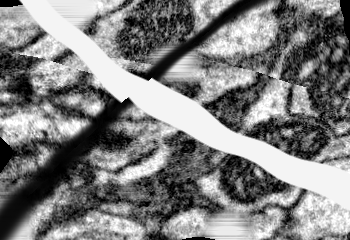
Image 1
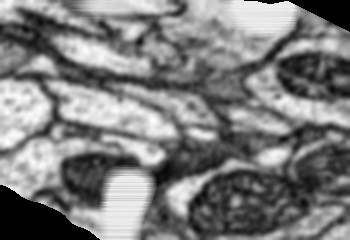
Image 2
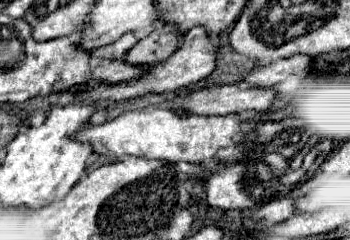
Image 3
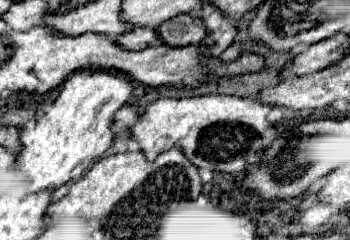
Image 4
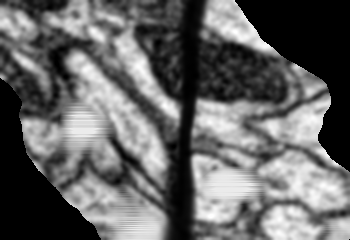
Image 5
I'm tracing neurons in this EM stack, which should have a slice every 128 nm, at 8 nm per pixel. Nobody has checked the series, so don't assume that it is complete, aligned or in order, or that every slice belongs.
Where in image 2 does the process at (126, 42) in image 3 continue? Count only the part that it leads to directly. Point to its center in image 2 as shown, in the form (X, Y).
(130, 31)

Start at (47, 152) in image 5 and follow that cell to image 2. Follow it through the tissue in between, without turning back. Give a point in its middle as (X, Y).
(225, 37)

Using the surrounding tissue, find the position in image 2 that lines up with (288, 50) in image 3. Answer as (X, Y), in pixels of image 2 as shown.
(307, 108)

